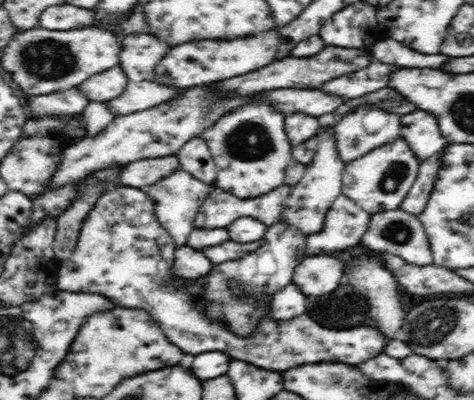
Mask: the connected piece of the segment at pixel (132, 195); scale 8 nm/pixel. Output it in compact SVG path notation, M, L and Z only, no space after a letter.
M118 185L104 191L89 211L72 255L61 261L56 279L60 291L98 293L126 309L142 309L153 316L163 334L184 353L224 351L232 359L248 361L270 371L286 371L306 363L340 361L360 365L386 347L386 337L376 327L356 327L336 331L320 327L308 314L297 315L290 323L278 323L270 316L271 299L261 297L265 314L251 336L238 336L224 322L212 321L204 314L203 295L198 300L180 294L172 274L177 245L155 216L153 200L140 188Z

